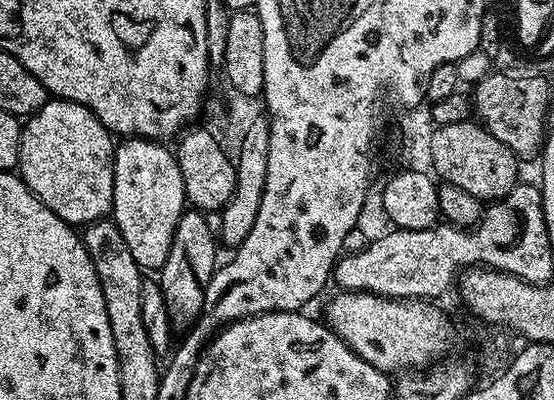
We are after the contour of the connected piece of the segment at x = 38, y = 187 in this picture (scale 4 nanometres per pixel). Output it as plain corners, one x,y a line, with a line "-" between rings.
54,97
25,120
16,171
31,193
44,206
52,209
56,217
71,225
89,225
107,218
114,209
115,146
111,132
84,105

